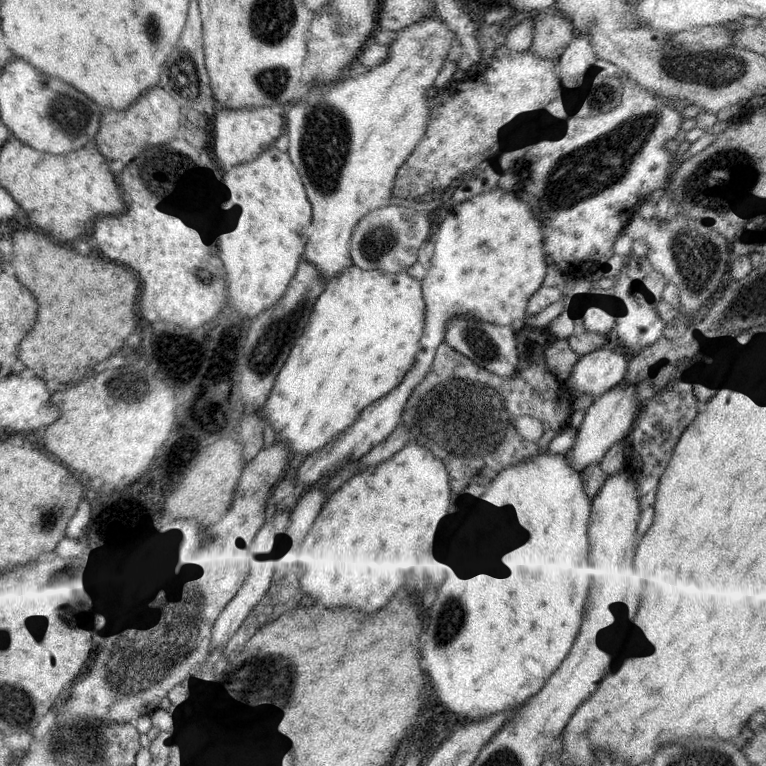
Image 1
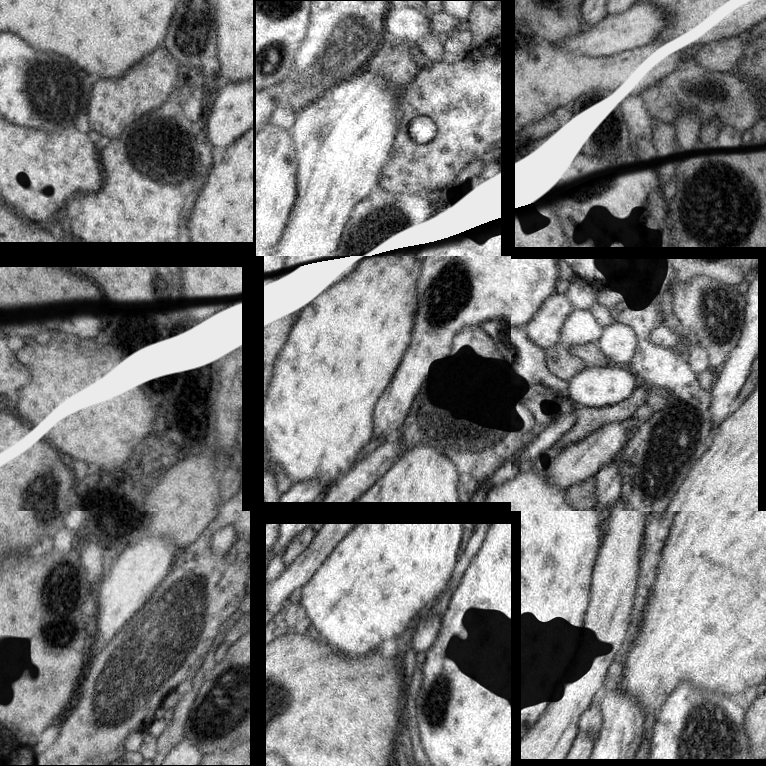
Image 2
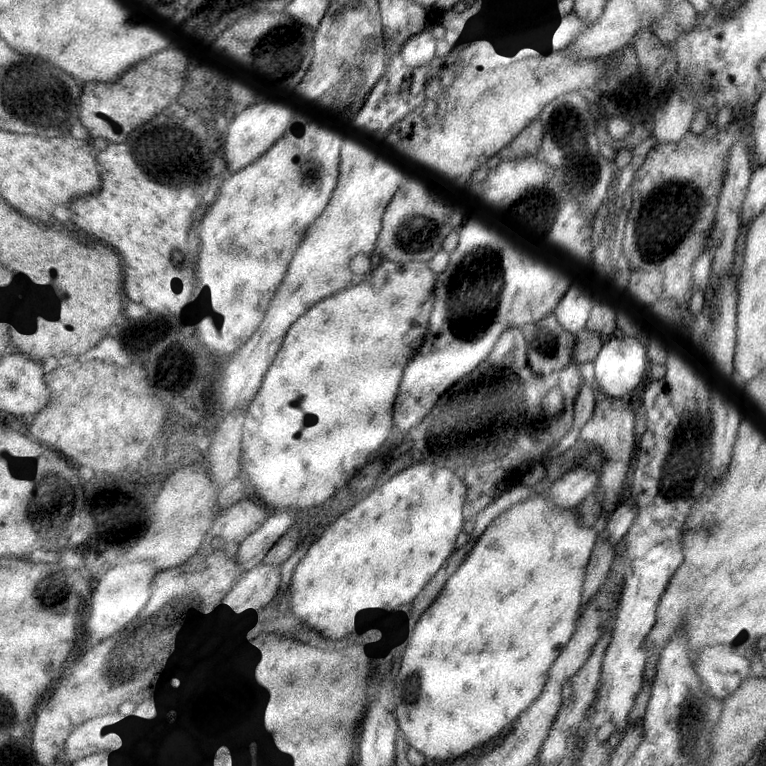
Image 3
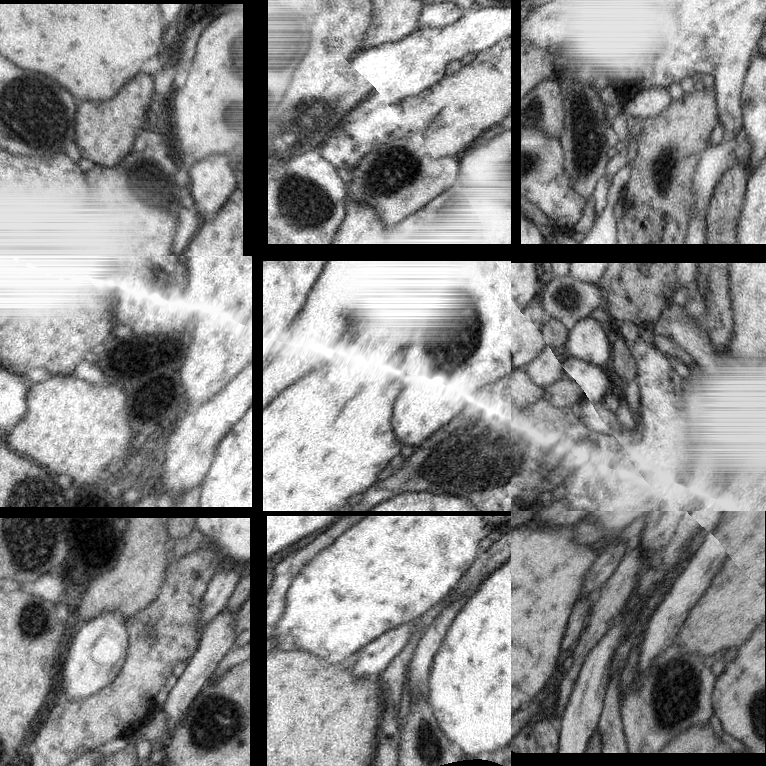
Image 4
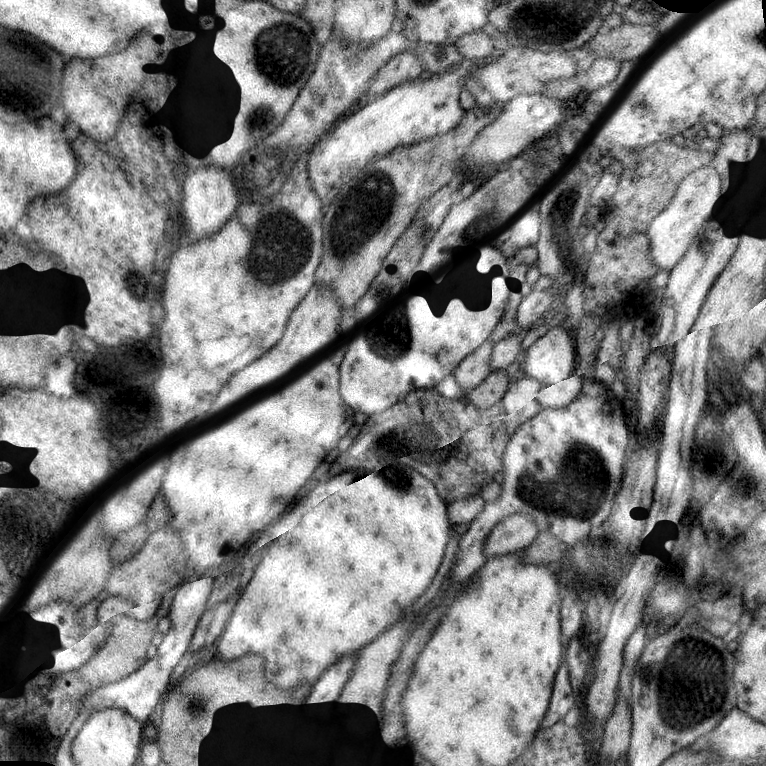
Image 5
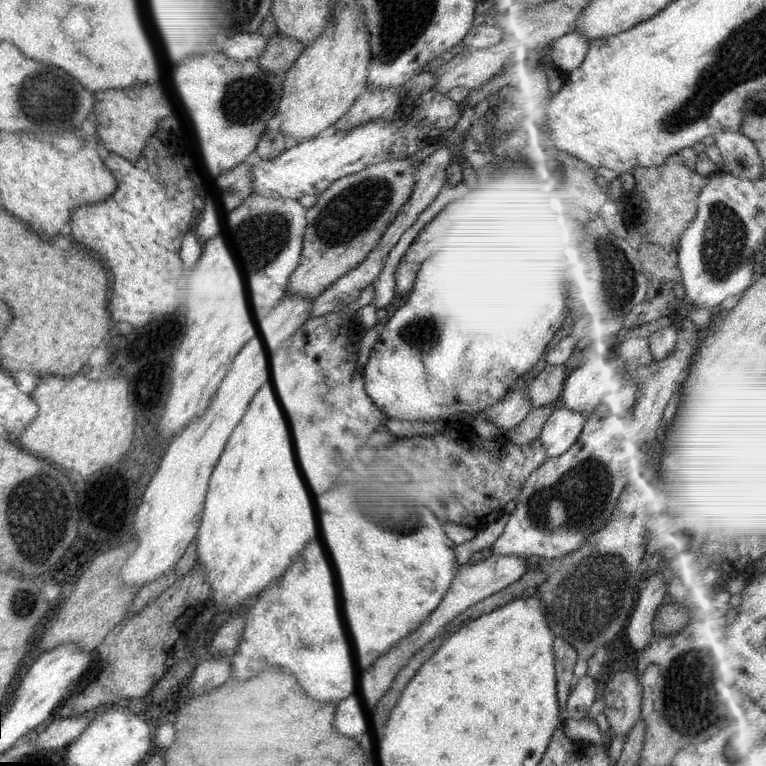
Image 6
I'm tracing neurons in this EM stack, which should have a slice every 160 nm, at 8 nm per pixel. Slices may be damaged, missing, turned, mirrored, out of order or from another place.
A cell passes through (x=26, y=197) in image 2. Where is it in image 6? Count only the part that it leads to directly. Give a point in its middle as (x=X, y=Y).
(x=40, y=177)

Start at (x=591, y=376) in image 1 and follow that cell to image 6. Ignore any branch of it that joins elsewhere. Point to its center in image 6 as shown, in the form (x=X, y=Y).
(x=563, y=430)

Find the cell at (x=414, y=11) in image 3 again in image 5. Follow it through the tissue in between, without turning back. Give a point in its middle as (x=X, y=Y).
(x=403, y=68)

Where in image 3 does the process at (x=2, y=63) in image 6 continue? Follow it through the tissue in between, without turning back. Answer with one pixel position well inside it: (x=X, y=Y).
(x=22, y=95)

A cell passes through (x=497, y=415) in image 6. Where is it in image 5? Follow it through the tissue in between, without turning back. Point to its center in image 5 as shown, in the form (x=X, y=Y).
(x=471, y=373)

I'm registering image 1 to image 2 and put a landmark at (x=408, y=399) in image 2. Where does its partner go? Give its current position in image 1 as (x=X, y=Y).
(x=398, y=410)

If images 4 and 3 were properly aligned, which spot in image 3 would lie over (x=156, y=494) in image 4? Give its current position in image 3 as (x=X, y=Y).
(x=179, y=475)

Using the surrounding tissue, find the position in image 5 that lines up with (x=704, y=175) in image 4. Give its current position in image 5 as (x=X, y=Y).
(x=705, y=198)

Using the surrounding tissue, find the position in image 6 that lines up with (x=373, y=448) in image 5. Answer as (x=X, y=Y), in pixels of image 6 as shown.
(x=400, y=472)

